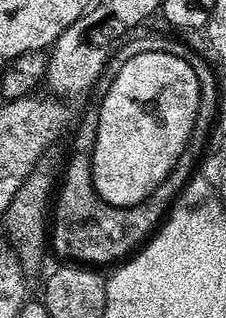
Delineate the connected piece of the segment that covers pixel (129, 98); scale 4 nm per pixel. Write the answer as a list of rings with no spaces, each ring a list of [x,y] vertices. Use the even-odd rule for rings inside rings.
[[[149,49],[130,57],[118,77],[114,77],[114,85],[110,85],[110,93],[100,103],[98,129],[94,132],[96,144],[90,150],[92,176],[96,191],[110,205],[133,207],[138,205],[154,189],[158,189],[161,181],[180,162],[182,149],[186,149],[190,133],[194,129],[194,121],[200,104],[200,86],[198,77],[194,77],[194,69],[182,61],[182,57],[174,57],[168,51]]]

